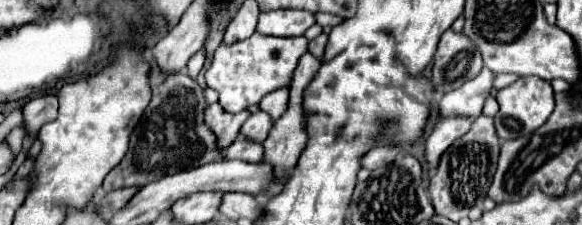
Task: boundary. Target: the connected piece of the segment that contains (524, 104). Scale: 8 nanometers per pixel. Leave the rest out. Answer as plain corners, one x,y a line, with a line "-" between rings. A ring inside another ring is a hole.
536,76
518,78
514,84
498,90
496,102
500,104
500,110
494,118
494,124
496,124
496,132
500,140
512,140
518,136
526,136
528,132
534,132
548,120
548,116
554,112
554,106
556,106
554,90
550,82
540,80

